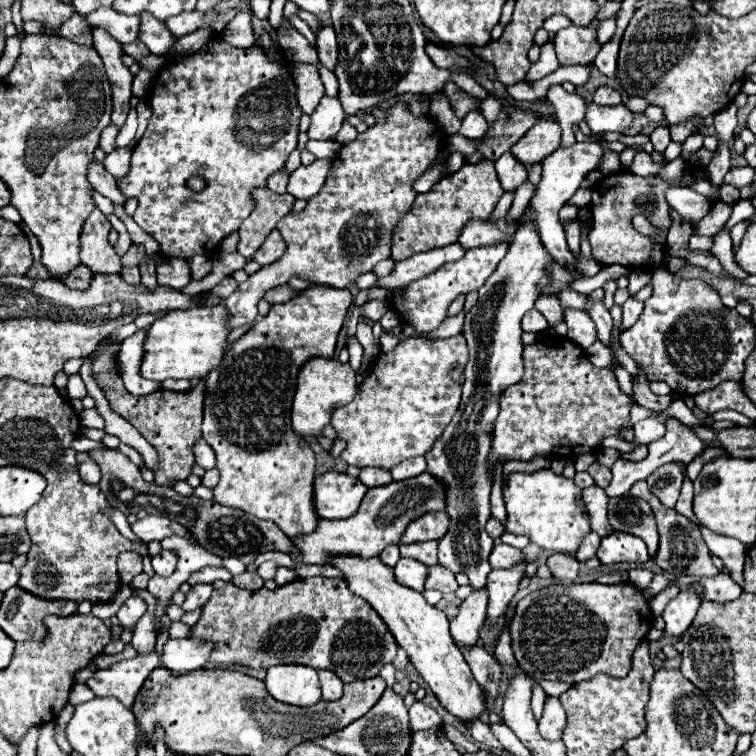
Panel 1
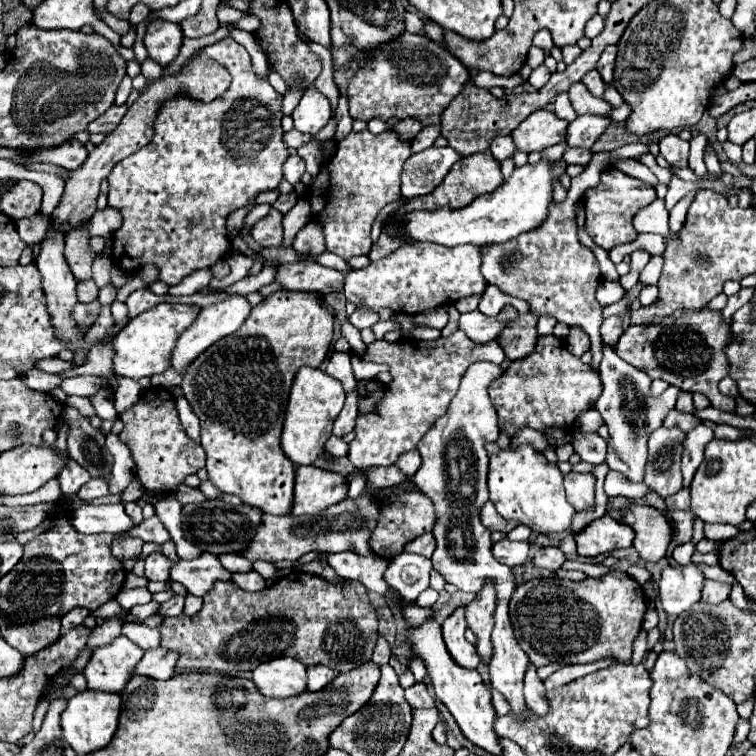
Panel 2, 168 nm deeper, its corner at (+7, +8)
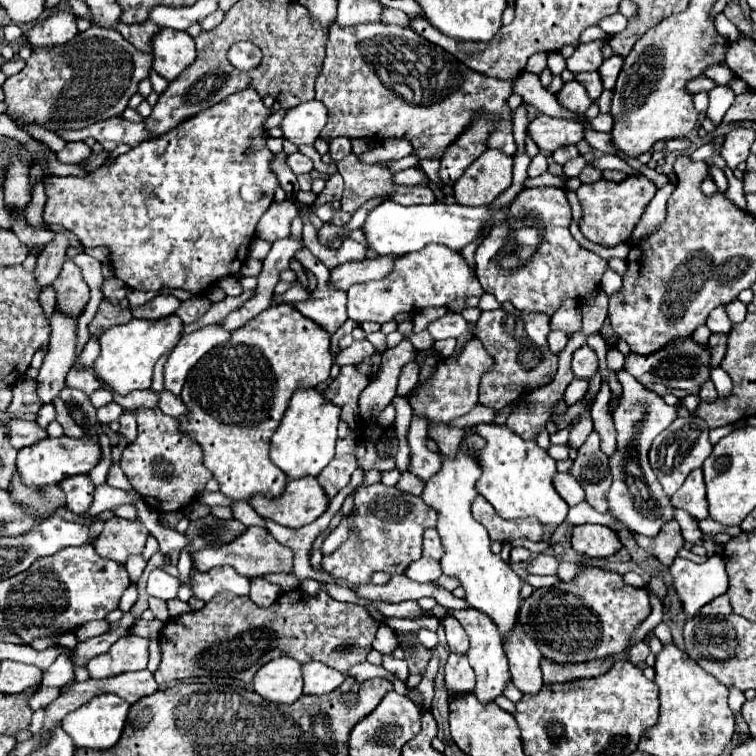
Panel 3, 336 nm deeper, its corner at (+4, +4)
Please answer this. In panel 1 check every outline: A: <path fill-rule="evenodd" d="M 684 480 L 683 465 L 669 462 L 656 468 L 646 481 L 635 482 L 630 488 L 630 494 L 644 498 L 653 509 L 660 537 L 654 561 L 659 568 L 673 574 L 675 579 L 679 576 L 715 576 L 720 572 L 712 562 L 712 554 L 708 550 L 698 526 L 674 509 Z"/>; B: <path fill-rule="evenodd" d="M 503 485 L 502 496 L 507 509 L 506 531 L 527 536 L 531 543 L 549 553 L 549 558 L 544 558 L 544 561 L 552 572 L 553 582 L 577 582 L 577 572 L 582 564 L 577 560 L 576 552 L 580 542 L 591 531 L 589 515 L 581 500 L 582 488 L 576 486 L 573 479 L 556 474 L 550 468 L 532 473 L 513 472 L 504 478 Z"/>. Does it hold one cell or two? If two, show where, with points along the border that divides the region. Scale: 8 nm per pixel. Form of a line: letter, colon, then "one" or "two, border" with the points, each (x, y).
A: two, border (646, 481), (648, 489), (665, 505), (673, 509)
B: two, border (548, 552), (562, 552), (575, 555)

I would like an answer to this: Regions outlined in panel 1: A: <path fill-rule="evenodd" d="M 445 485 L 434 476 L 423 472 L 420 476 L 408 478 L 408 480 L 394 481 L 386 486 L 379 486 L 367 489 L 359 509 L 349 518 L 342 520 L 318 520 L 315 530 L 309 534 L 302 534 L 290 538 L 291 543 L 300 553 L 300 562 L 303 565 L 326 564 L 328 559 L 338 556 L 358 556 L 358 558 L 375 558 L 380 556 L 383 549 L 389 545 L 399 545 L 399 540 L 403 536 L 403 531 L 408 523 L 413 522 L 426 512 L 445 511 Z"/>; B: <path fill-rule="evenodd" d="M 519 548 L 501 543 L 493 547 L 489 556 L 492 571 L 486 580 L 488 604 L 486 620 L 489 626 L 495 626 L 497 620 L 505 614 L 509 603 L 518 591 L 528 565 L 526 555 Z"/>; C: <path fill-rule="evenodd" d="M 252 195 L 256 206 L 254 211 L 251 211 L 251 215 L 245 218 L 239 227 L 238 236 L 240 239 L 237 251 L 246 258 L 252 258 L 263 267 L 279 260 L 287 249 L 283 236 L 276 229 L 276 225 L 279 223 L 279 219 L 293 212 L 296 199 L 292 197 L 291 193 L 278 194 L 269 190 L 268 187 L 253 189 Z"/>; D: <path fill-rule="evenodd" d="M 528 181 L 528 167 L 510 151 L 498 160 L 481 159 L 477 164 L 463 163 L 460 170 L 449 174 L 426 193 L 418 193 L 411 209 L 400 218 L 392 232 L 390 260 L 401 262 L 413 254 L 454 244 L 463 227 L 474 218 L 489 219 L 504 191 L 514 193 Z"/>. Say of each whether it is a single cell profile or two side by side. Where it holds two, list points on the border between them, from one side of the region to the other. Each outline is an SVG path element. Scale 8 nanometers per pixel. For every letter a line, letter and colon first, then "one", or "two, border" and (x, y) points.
A: one
B: two, border (526, 561), (510, 567), (492, 569)
C: two, border (275, 229), (264, 238), (252, 257)
D: two, border (494, 161), (494, 169), (503, 191)

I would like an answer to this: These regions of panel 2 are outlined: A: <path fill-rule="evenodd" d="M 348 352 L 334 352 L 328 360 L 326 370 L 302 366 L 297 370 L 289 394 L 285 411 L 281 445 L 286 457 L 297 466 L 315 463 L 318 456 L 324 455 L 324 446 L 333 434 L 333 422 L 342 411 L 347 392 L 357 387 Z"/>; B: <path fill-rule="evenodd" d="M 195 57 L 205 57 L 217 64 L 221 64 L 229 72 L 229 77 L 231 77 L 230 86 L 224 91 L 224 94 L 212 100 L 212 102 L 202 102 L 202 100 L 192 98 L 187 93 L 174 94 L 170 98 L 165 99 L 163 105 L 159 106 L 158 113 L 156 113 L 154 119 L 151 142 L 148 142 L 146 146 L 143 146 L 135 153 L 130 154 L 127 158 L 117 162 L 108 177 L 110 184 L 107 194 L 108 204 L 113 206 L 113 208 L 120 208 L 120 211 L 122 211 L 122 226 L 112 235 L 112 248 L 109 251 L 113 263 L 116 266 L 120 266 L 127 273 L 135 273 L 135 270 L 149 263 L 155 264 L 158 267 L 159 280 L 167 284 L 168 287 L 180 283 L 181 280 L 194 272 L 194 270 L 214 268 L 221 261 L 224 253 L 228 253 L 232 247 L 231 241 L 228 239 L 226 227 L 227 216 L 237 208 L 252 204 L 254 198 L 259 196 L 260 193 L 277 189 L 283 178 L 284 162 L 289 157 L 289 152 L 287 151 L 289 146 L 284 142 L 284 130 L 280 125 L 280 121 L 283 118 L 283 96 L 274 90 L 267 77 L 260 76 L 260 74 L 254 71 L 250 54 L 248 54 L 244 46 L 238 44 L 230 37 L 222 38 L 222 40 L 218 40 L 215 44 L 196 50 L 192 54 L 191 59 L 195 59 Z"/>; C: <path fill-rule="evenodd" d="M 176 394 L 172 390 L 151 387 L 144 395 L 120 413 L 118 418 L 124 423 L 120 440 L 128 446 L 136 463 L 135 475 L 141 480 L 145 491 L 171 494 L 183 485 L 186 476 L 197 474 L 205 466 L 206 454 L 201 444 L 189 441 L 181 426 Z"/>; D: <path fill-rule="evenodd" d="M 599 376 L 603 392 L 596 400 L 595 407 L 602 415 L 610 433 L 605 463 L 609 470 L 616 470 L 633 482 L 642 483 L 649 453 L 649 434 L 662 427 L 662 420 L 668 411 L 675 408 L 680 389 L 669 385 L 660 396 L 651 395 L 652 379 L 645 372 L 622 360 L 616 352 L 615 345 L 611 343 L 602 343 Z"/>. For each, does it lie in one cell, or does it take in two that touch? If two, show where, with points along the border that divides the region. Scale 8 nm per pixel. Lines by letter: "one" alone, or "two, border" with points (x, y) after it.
A: two, border (325, 371), (335, 377), (346, 392)
B: one
C: one
D: one

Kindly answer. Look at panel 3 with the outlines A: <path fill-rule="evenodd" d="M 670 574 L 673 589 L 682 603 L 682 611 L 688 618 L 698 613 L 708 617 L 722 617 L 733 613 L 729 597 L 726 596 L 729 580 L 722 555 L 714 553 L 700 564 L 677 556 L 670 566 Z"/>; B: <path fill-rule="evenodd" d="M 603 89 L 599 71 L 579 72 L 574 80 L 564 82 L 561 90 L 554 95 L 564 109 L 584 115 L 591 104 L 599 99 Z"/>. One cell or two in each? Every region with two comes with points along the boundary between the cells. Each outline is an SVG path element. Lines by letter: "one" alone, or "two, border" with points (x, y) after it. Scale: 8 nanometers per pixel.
A: two, border (725, 594), (722, 593), (711, 599), (699, 612)
B: two, border (574, 80), (584, 89), (594, 100)

